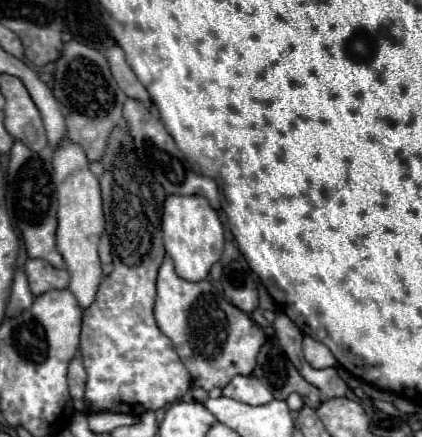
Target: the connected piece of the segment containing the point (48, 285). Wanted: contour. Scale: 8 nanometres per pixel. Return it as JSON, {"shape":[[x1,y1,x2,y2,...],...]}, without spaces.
{"shape":[[29,259,25,263,25,273,33,295,43,295,51,289,65,289,69,285,69,273,65,269,55,269,43,259]]}

